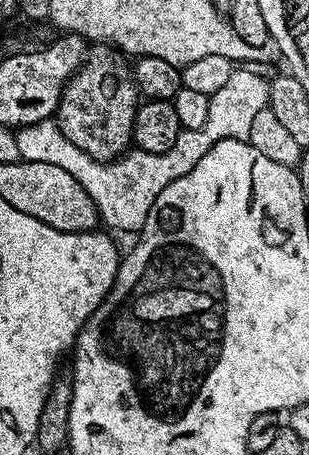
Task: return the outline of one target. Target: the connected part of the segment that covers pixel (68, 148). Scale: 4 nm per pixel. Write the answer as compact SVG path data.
M233 71L227 81L227 87L221 87L210 98L206 121L199 130L182 129L179 139L167 151L142 155L137 151L129 151L116 161L96 161L91 159L75 143L71 143L57 128L56 120L41 121L39 124L27 125L16 132L16 143L22 161L55 163L55 167L63 167L74 179L79 179L79 187L91 195L97 208L98 218L110 225L108 228L122 229L125 233L136 234L145 228L149 220L151 203L159 199L159 191L175 179L187 175L207 151L223 138L235 138L246 141L250 137L252 120L256 112L265 109L269 102L269 81L259 75L244 71Z

